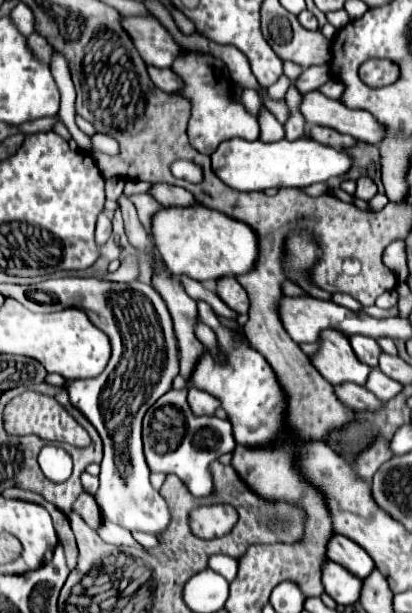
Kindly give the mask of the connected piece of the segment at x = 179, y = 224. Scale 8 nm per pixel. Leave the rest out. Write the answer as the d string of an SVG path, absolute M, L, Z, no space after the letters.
M200 204L186 208L160 208L152 216L152 238L158 254L174 276L188 274L190 278L200 282L246 274L254 266L258 254L258 242L250 226Z

